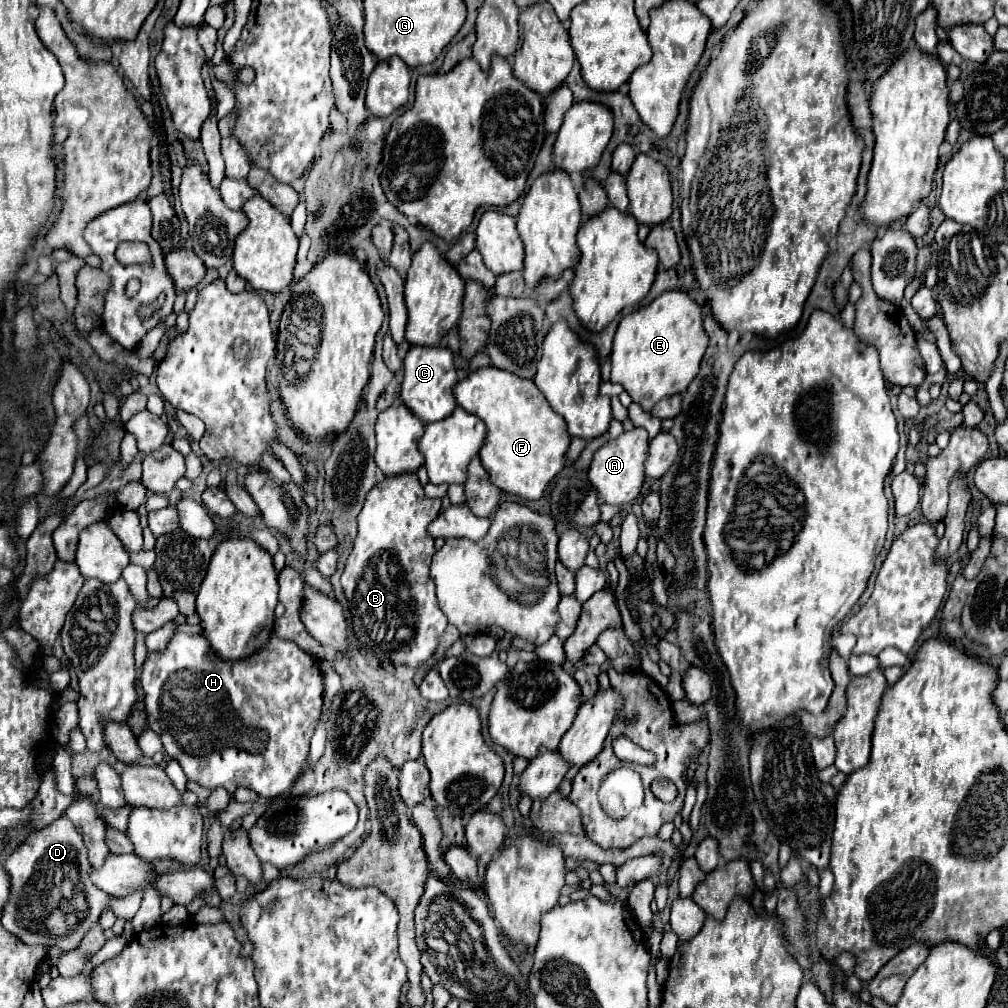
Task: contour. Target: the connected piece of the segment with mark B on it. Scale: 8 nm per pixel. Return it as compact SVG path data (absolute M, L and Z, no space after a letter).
M400 474L400 476L388 476L384 478L382 482L376 484L376 488L372 488L372 492L368 492L366 496L366 504L358 516L358 536L354 540L354 550L352 554L348 556L346 560L346 568L344 568L344 574L342 574L342 588L344 588L344 594L346 594L346 600L348 604L352 606L350 608L350 614L352 614L352 632L356 636L356 640L360 642L362 650L366 652L366 656L372 660L372 662L380 662L382 658L386 658L392 666L410 666L410 668L418 668L420 664L424 664L426 660L430 660L440 644L440 638L448 626L448 618L444 616L444 612L438 608L438 600L436 600L436 590L434 590L434 582L430 578L430 562L432 562L432 556L434 556L434 538L428 536L426 528L428 524L440 514L440 506L442 506L442 500L438 498L428 498L424 494L424 488L418 480L416 474Z

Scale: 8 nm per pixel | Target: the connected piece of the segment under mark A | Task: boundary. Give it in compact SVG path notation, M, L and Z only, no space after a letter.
M634 428L632 432L624 432L616 440L604 442L592 456L588 468L588 480L596 488L600 500L610 506L630 504L644 484L644 460L648 454L648 434L644 428Z

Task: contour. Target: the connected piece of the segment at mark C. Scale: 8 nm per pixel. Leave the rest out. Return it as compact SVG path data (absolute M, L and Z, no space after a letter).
M410 348L404 358L404 380L400 384L402 402L424 422L438 422L450 416L456 408L452 394L454 384L458 382L458 372L454 368L454 354L450 348Z

